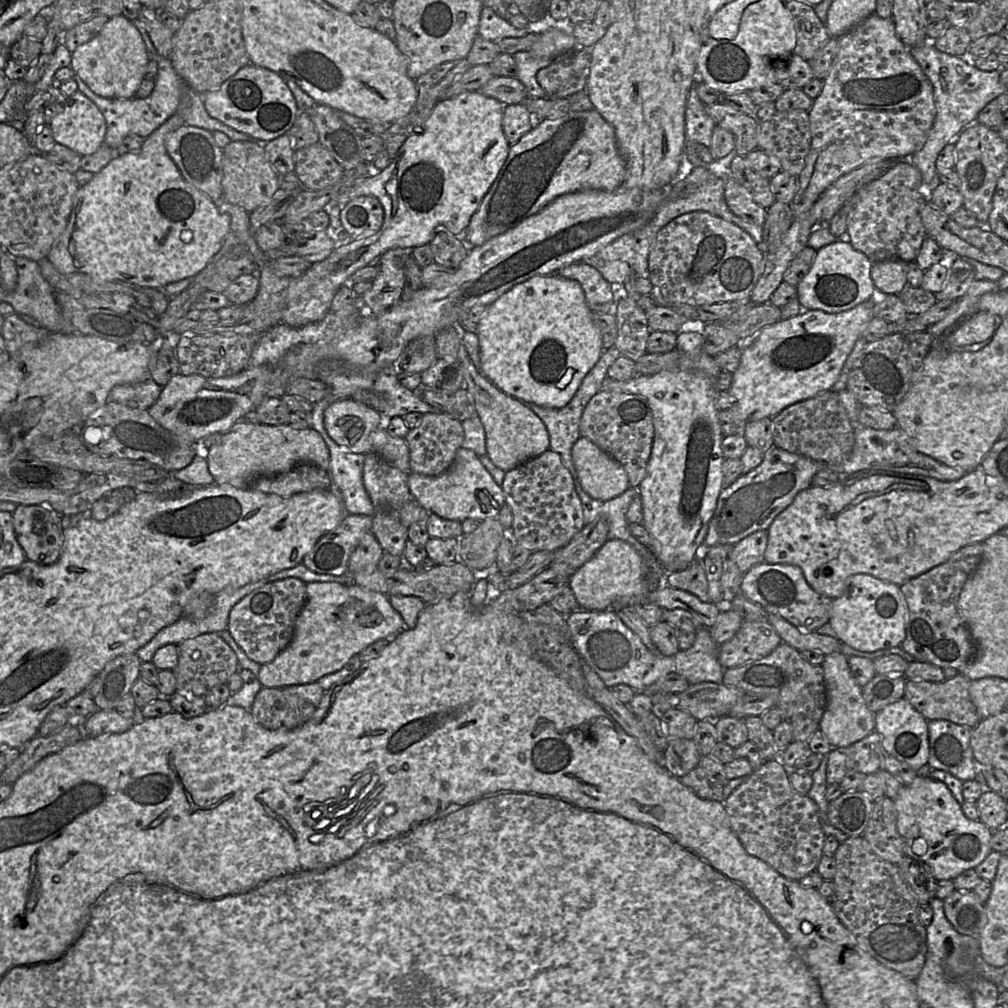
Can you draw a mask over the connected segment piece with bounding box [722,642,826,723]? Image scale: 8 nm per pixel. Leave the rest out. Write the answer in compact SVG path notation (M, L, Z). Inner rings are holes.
M783 642L761 659L725 669L722 683L734 686L743 693L774 695L775 707L780 710L782 718L787 720L796 715L804 715L819 723L826 707L822 665L811 664L797 649Z

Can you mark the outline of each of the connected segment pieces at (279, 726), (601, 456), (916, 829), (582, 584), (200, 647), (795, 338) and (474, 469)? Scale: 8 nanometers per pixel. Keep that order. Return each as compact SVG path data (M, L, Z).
M262 687L250 709L254 720L269 730L293 730L304 725L316 707L284 687Z
M586 437L574 443L572 462L582 489L594 499L607 501L630 487L624 467Z
M917 776L911 784L903 785L894 799L894 805L897 831L904 842L905 855L926 863L937 881L953 880L965 870L974 869L992 851L990 839L993 831L979 819L968 819L947 785L931 776Z
M607 540L570 578L578 607L584 610L611 610L611 605L622 597L648 600L648 595L662 583L653 582L641 555L628 542Z
M204 633L179 644L179 661L173 672L179 692L205 696L211 688L227 683L228 679L239 669L235 652L218 633Z
M874 300L858 304L854 308L839 312L826 313L822 310L803 310L799 315L764 327L755 336L738 340L737 347L742 350L740 364L732 374L732 382L727 390L735 403L730 409L735 413L735 423L743 434L743 428L750 421L773 418L786 407L810 399L831 390L838 380L843 365L856 341L875 317Z
M460 447L452 465L442 474L425 476L415 472L408 475L408 487L411 496L429 513L446 520L462 522L467 518L483 521L498 517L505 504L504 492L479 460L478 455Z

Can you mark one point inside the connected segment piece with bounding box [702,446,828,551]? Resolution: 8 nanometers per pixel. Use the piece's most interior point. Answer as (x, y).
(751, 503)

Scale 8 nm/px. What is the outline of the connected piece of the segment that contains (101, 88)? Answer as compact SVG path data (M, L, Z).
M125 16L109 18L100 32L71 54L75 75L97 95L105 98L133 98L144 79L150 56L142 36Z

